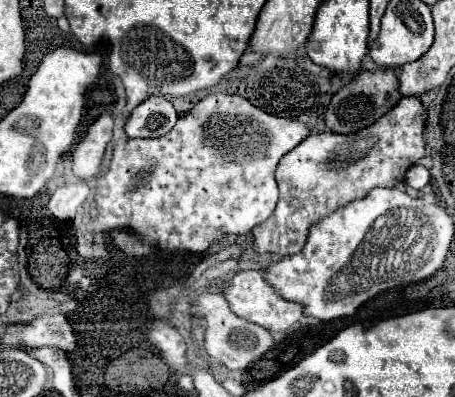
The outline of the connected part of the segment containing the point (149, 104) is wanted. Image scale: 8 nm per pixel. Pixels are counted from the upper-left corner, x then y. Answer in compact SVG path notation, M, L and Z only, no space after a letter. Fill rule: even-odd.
M154 95L132 111L124 129L128 137L162 137L174 127L176 121L178 115L172 103L162 95Z

